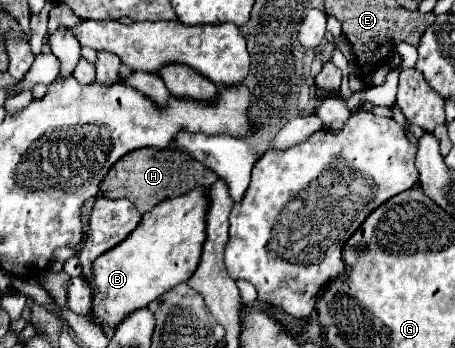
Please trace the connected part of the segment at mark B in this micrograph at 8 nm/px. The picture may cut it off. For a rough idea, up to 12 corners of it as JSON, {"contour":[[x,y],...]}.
{"contour":[[207,188],[163,200],[95,260],[93,314],[115,328],[189,280]]}

